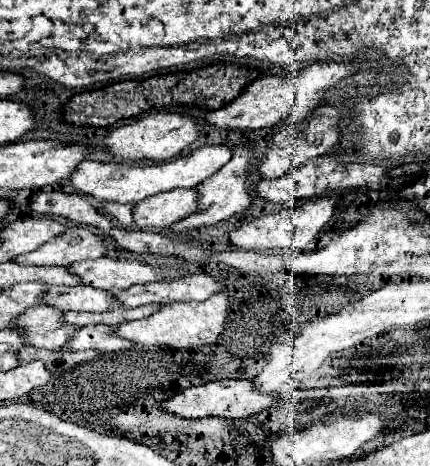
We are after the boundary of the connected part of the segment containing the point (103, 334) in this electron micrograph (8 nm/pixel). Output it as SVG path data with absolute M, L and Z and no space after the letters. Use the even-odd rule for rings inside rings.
M90 325L90 327L82 327L80 331L76 331L76 335L66 343L66 347L74 349L74 351L98 349L98 351L110 353L110 351L136 349L138 345L116 335L114 327L110 327L110 325Z

